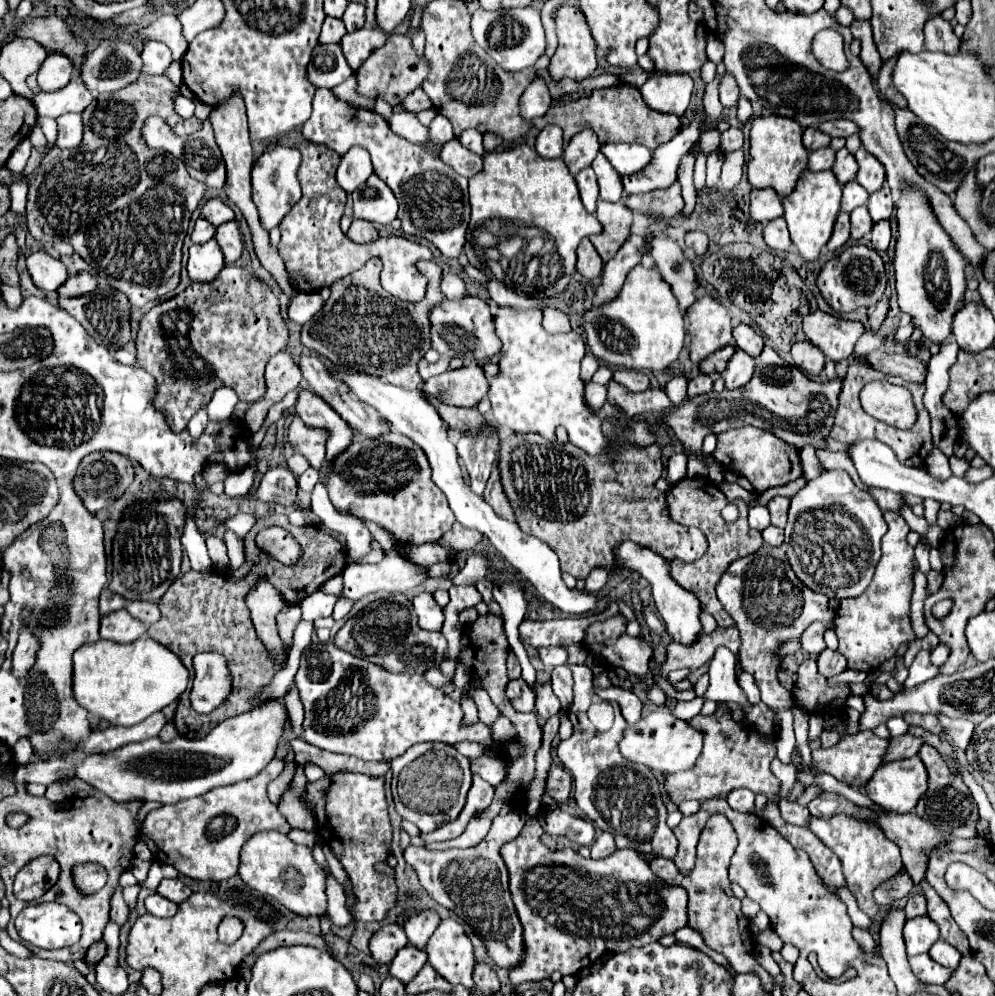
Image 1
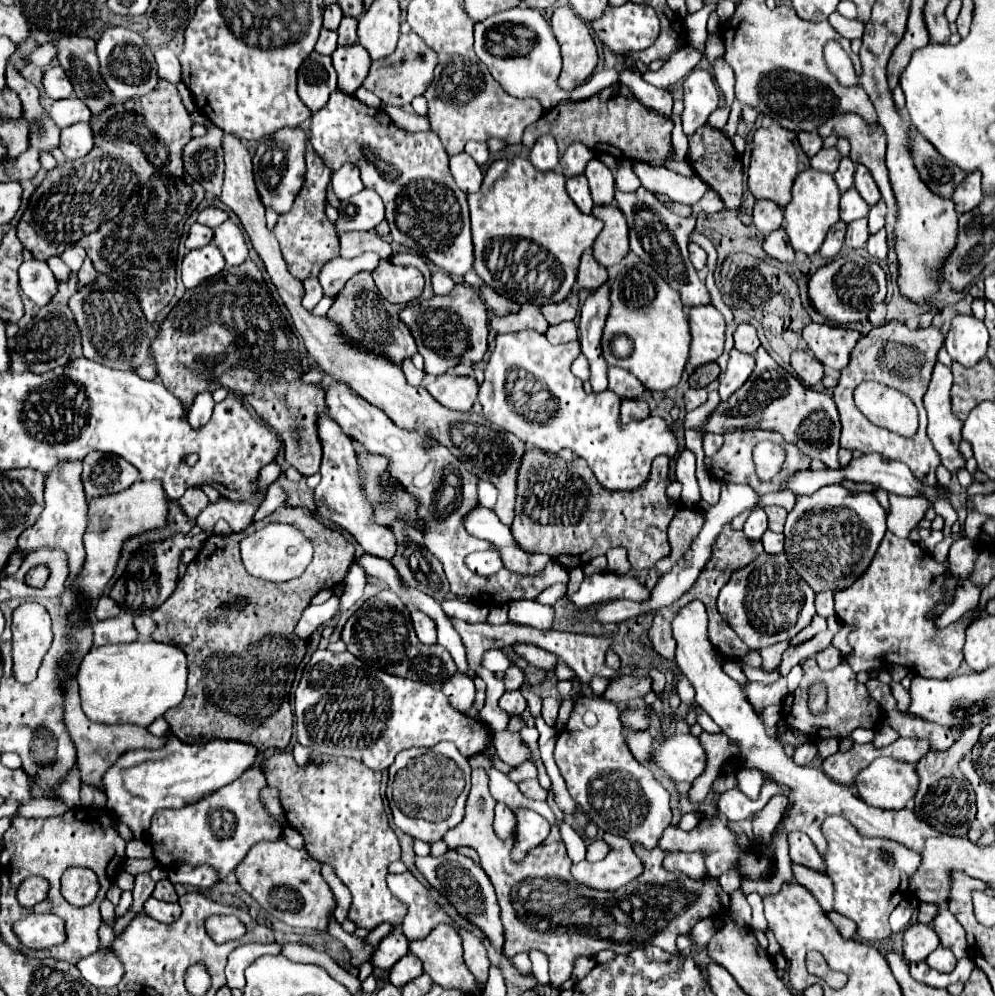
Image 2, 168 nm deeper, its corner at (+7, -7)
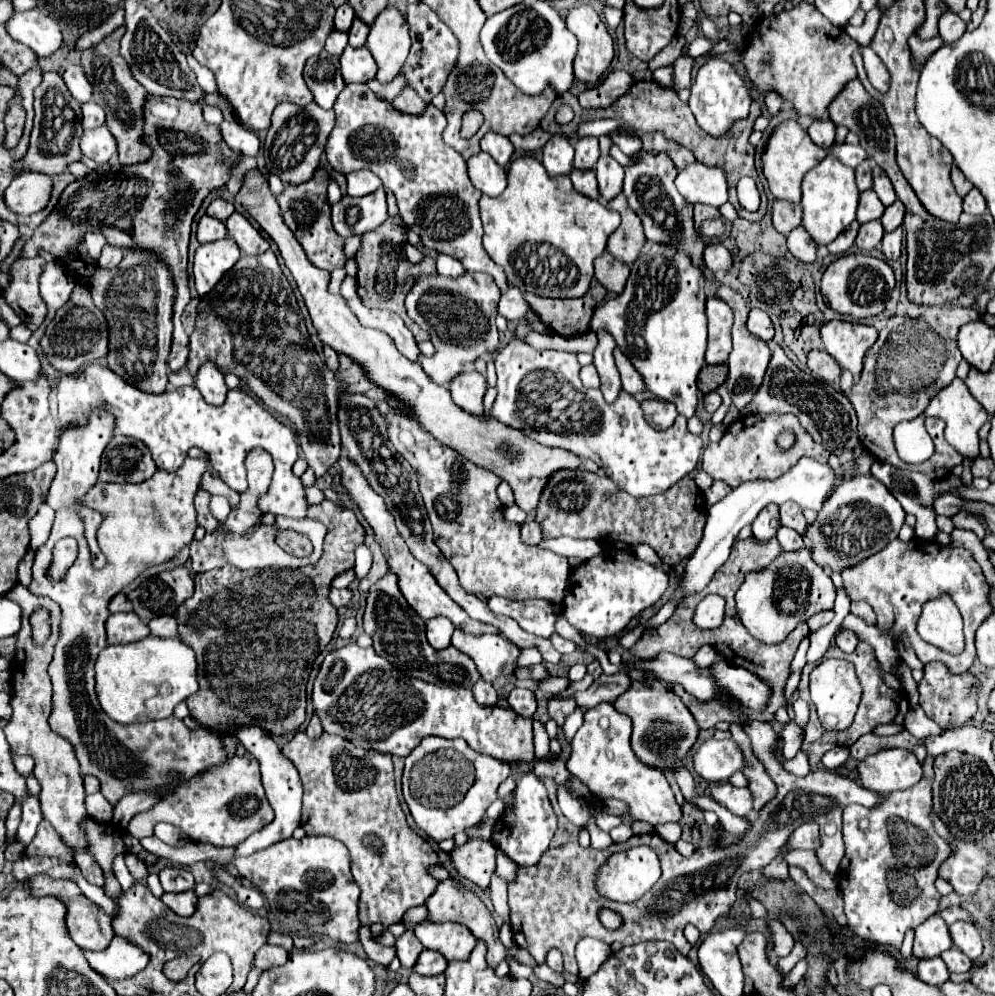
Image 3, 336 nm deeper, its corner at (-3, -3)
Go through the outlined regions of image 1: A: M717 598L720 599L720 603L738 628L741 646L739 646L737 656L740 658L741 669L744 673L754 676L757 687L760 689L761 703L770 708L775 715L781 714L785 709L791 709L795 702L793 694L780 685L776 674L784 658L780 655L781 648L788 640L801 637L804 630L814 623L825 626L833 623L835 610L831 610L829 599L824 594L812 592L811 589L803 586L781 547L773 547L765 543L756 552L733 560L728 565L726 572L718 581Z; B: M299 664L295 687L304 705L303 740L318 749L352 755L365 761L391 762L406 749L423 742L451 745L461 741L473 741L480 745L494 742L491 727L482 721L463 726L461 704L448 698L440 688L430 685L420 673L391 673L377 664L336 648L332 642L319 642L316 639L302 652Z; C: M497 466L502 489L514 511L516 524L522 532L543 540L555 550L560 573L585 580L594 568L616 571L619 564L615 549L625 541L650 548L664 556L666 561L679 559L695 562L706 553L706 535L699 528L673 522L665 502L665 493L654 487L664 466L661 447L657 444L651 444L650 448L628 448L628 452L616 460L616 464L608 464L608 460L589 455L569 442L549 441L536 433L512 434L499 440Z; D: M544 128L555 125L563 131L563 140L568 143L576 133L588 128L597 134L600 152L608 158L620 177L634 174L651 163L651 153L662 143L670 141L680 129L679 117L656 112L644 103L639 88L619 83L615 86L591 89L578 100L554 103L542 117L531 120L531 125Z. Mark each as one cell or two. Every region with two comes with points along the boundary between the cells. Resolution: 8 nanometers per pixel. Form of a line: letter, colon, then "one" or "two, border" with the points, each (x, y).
A: one
B: one
C: one
D: two, border (601, 145), (610, 142), (638, 142), (642, 143), (651, 152)

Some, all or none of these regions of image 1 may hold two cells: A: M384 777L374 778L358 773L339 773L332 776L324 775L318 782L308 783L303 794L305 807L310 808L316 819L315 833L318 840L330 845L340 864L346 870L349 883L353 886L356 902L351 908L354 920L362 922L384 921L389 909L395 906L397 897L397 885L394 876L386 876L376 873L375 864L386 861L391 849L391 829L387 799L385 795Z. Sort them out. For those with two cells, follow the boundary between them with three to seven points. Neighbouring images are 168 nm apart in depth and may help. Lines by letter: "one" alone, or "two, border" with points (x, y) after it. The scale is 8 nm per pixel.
A: one

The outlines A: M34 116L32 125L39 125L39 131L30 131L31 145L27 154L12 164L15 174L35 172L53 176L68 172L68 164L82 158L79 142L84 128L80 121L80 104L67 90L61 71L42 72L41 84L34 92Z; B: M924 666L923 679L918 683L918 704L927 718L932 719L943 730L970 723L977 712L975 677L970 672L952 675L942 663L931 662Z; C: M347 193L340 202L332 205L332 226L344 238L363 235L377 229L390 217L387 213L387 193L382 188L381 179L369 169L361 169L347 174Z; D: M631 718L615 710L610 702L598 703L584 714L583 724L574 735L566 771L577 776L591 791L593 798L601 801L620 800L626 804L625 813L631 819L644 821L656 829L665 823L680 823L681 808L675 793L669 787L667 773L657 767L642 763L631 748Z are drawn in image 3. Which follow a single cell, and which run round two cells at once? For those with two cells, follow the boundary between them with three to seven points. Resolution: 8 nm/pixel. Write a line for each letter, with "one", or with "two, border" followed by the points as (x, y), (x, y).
A: one
B: one
C: two, border (381, 188), (379, 187), (363, 196), (355, 197), (347, 194)
D: one

